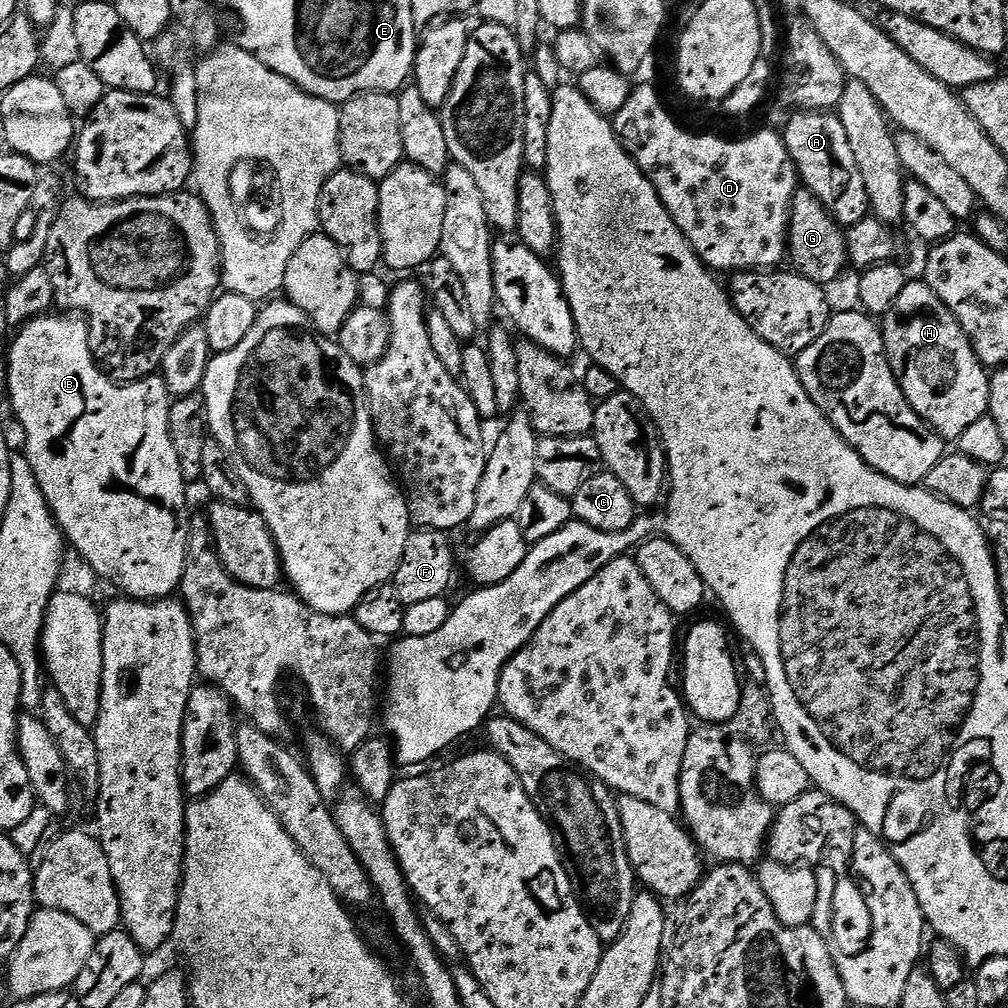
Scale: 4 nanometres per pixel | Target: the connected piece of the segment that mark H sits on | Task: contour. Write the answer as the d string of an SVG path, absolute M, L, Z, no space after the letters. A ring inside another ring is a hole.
M920 278L913 279L906 290L902 290L901 296L894 301L894 306L890 306L890 310L882 318L882 331L884 353L888 355L902 394L937 436L945 441L955 442L973 422L978 422L978 418L989 415L988 403L992 385L989 373L980 363L968 335L962 330L954 314L941 302L938 294L934 294L927 282Z

